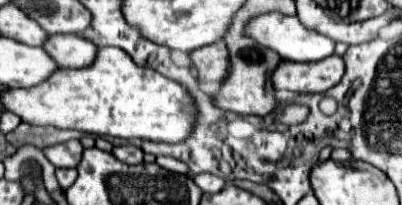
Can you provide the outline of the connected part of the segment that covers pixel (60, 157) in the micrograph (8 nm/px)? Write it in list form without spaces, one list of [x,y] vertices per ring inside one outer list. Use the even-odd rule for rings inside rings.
[[[69,140],[69,142],[63,142],[63,144],[49,146],[43,152],[55,168],[75,168],[81,162],[83,146],[81,146],[79,140]]]

